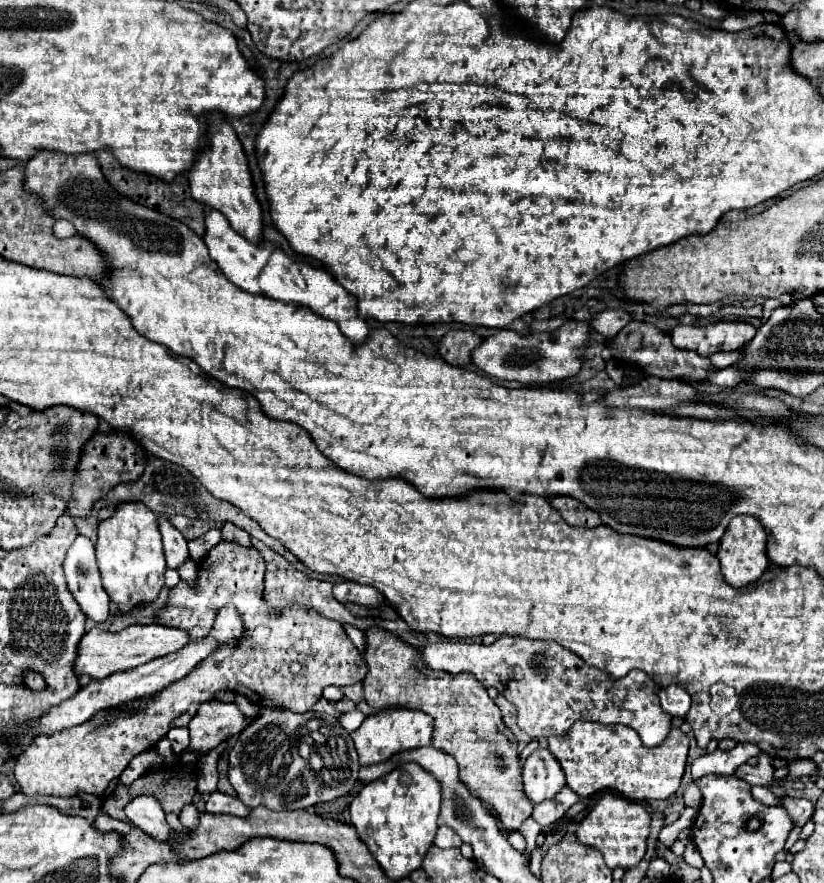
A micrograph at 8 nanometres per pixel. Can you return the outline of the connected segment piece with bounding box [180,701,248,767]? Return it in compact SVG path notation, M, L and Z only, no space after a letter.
M210 701L202 703L198 713L192 717L190 729L190 749L180 755L184 765L194 767L198 761L198 753L208 753L218 747L224 739L236 737L242 727L246 727L244 715L232 703Z

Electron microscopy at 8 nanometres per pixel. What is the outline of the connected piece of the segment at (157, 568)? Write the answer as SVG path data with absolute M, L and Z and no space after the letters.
M120 503L114 509L114 515L98 525L96 559L104 589L118 609L128 611L138 603L154 601L164 587L166 571L162 539L154 513L144 503Z

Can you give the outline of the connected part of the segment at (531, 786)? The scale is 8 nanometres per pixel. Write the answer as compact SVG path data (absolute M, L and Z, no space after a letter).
M538 747L524 763L524 791L532 803L540 803L544 799L554 797L562 785L564 775L558 761L550 755L548 747Z

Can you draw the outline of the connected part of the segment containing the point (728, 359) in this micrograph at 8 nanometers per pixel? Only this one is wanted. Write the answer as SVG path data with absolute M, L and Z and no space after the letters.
M734 351L732 353L714 353L708 359L714 363L714 367L724 369L724 367L730 367L738 359L738 353L734 353Z

